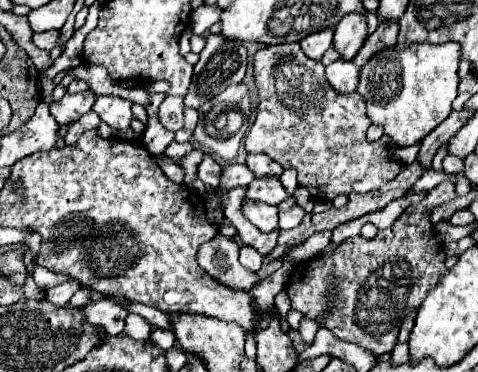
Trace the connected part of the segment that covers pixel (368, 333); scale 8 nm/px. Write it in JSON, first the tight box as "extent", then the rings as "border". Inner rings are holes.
{"extent":[287,182,455,354],"border":[[[441,182],[419,204],[411,204],[391,228],[379,230],[373,240],[365,240],[363,236],[347,238],[331,256],[317,256],[311,262],[295,268],[287,286],[291,308],[303,312],[307,318],[317,320],[321,326],[325,324],[325,328],[329,328],[339,340],[369,348],[375,354],[391,354],[397,344],[403,318],[421,306],[427,290],[437,286],[439,278],[447,272],[445,250],[437,240],[433,224],[429,222],[429,212],[433,206],[447,202],[455,196],[455,184]]]}

